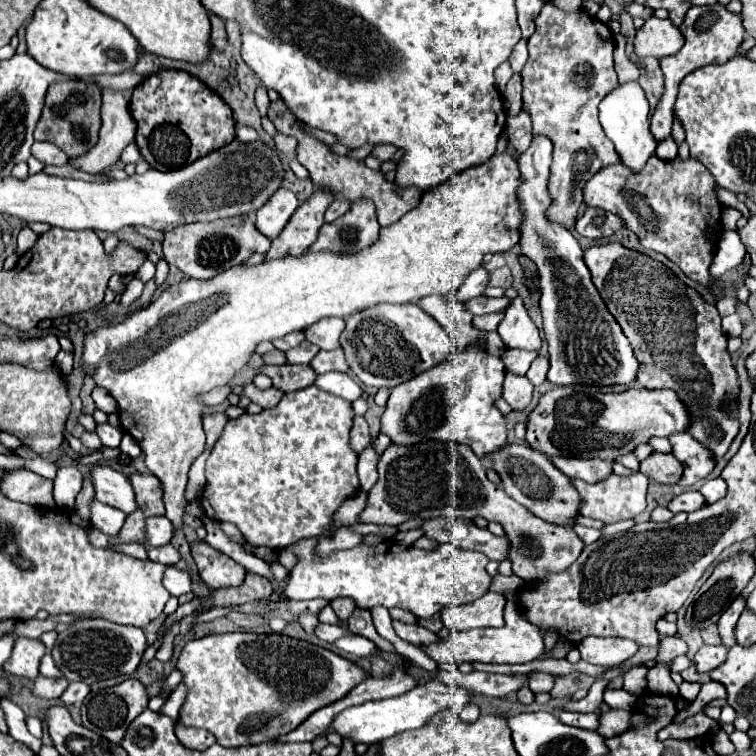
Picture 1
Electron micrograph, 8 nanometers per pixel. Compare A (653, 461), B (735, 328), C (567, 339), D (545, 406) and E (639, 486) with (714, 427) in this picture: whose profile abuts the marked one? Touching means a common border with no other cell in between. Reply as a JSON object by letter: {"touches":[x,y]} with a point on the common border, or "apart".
{"A":"apart","B":{"touches":[722,330]},"C":{"touches":[612,314]},"D":{"touches":[676,397]},"E":"apart"}

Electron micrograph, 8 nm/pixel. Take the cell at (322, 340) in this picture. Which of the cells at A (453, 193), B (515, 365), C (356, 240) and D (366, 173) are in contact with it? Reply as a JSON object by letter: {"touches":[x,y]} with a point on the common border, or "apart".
{"A":{"touches":[323,318]},"B":"apart","C":"apart","D":"apart"}

